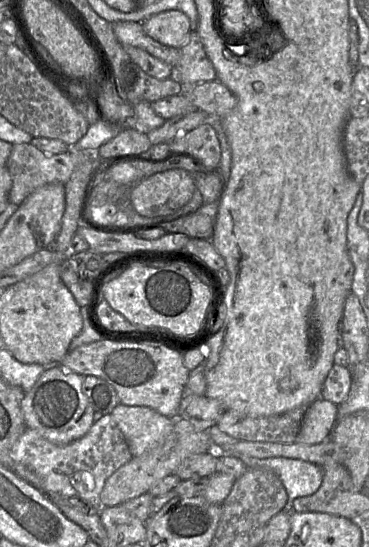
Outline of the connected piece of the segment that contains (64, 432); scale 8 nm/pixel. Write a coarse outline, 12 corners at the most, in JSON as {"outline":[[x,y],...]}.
{"outline":[[60,365],[24,394],[25,425],[67,445],[94,423],[81,375]]}

